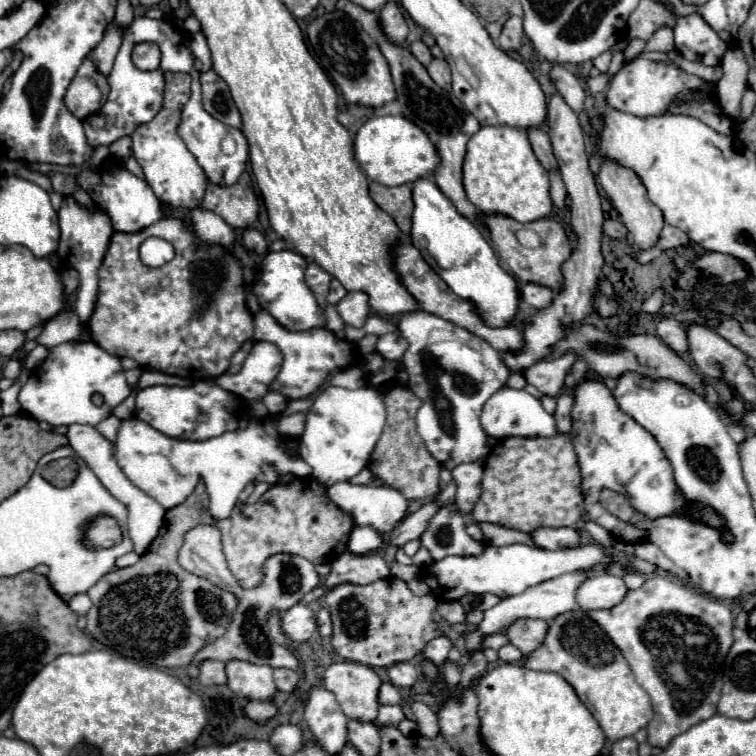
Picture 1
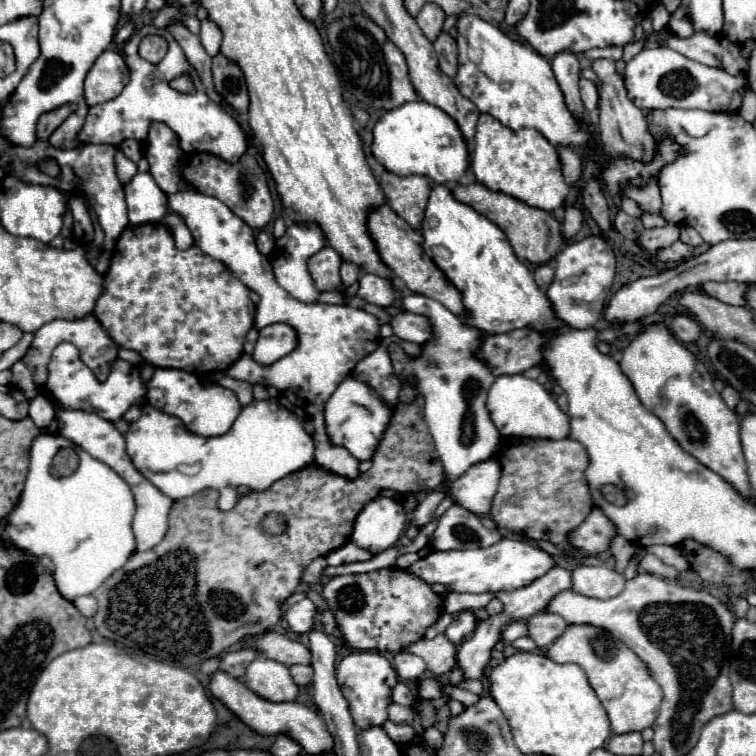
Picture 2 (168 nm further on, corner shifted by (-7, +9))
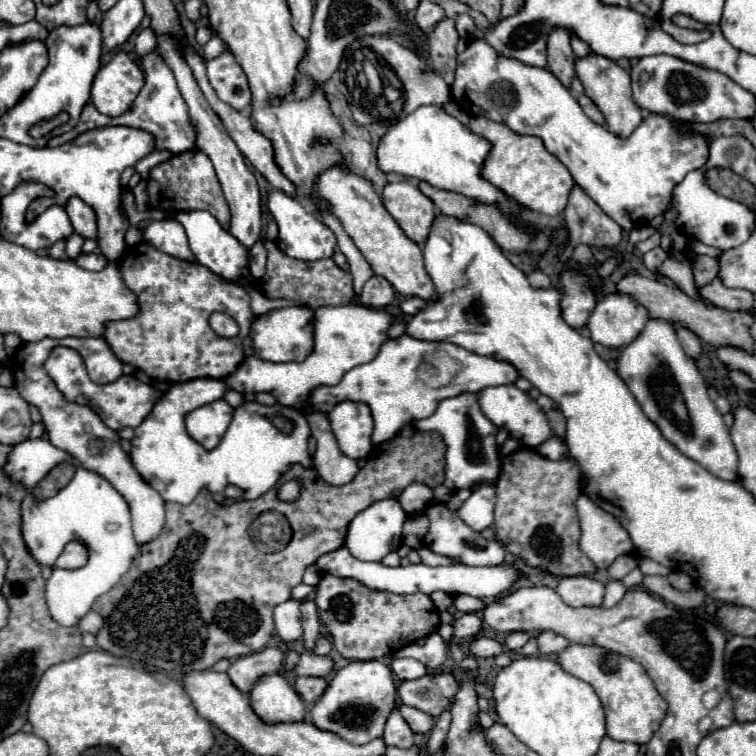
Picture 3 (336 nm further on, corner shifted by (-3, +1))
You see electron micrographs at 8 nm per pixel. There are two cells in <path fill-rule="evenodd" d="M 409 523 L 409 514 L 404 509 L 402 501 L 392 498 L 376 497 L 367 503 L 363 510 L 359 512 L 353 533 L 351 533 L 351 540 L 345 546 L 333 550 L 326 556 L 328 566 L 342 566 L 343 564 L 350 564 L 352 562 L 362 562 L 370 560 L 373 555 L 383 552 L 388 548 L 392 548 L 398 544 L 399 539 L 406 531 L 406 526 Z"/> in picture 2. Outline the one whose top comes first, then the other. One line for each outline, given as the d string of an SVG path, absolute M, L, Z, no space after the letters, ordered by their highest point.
M376 497L367 503L367 505L363 507L363 510L359 512L357 519L355 519L350 541L355 543L356 546L359 546L359 548L368 550L371 554L376 555L398 544L399 539L401 539L404 531L406 531L408 523L409 514L404 509L401 500Z
M347 542L345 546L333 550L326 556L328 566L342 566L343 564L350 564L352 562L362 562L370 560L373 554L368 550L359 548L353 542Z

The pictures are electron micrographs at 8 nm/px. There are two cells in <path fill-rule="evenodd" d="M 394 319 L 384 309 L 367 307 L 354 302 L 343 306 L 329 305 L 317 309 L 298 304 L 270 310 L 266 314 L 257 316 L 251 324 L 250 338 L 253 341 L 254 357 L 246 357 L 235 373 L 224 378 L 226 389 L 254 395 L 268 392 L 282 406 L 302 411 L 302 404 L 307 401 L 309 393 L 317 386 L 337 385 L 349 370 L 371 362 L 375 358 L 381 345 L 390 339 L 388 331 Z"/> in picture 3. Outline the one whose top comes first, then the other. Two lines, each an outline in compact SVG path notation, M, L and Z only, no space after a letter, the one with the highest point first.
M350 303L343 306L323 306L314 309L314 347L303 362L276 363L257 357L246 357L235 373L224 378L226 389L237 393L268 392L282 406L302 411L302 404L317 386L332 386L361 364L371 362L388 336L394 317L384 309Z
M298 304L257 316L250 328L254 357L276 363L303 362L314 347L314 314L314 308Z

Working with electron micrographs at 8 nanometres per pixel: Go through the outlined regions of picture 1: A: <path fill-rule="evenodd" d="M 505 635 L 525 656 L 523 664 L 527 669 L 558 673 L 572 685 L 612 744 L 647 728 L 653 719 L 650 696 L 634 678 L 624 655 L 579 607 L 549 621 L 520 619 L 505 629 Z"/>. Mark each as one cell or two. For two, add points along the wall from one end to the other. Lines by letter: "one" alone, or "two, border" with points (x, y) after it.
A: two, border (549, 621), (547, 632), (542, 642), (525, 656)

